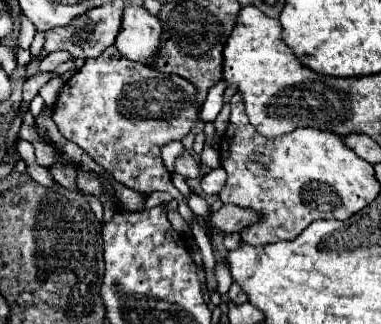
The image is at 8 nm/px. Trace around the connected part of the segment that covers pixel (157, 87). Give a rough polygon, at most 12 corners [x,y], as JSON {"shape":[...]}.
{"shape":[[114,46],[62,86],[60,134],[120,184],[186,200],[160,148],[196,122],[196,90]]}

